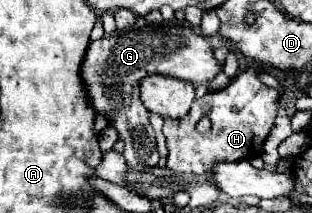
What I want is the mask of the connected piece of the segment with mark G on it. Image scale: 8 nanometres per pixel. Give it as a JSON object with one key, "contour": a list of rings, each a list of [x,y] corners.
{"contour":[[[172,24],[160,28],[142,28],[142,30],[118,30],[112,36],[92,40],[82,64],[82,78],[96,112],[108,116],[122,136],[126,148],[126,164],[134,170],[152,168],[158,164],[156,136],[148,122],[148,110],[140,102],[138,84],[144,76],[164,74],[174,78],[184,78],[194,84],[206,84],[224,66],[216,60],[208,40],[202,34],[196,34],[190,26]]]}

